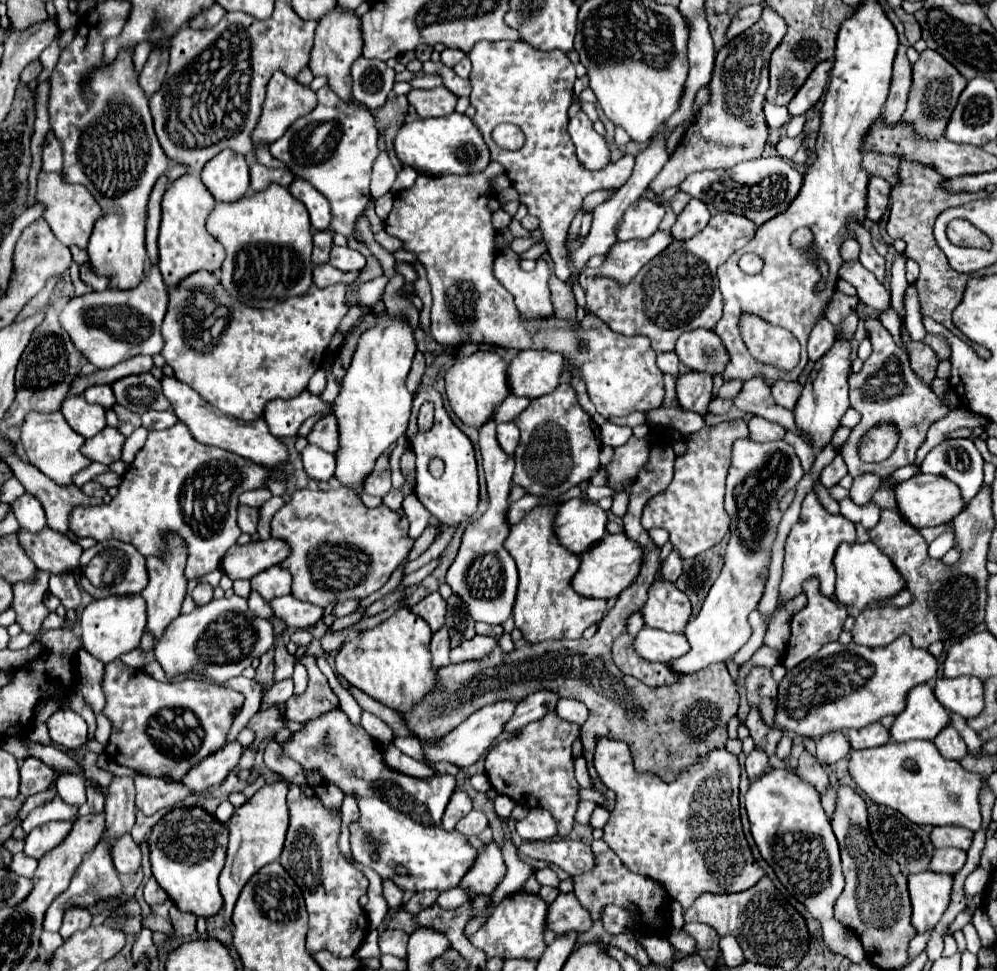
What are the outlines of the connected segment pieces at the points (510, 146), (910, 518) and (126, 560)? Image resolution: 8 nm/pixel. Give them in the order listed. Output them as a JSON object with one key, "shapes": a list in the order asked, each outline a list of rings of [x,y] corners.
{"shapes":[[[[501,124],[501,126],[497,126],[493,130],[493,140],[501,148],[505,148],[505,150],[517,150],[517,148],[521,148],[521,142],[525,138],[523,138],[521,130],[517,130],[517,126],[513,126],[513,124]]],[[[923,472],[899,484],[895,490],[895,496],[897,496],[897,504],[903,518],[915,528],[947,524],[965,508],[965,500],[961,498],[961,490],[955,482],[943,476],[933,476],[933,474],[923,474]]],[[[117,540],[111,542],[101,542],[97,546],[93,546],[91,550],[87,550],[83,554],[83,564],[81,568],[87,566],[85,560],[89,560],[89,556],[95,554],[113,554],[115,558],[115,582],[111,586],[101,586],[95,588],[89,582],[83,582],[83,590],[87,590],[93,598],[107,598],[107,596],[123,596],[123,594],[139,594],[149,578],[147,578],[147,568],[145,568],[145,556],[141,556],[131,544],[123,544]]]]}

